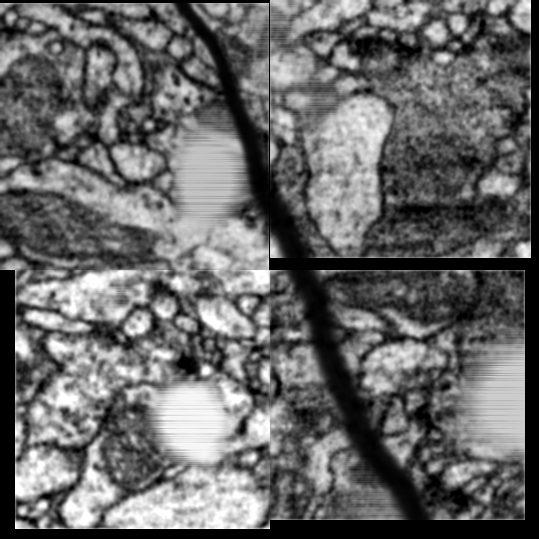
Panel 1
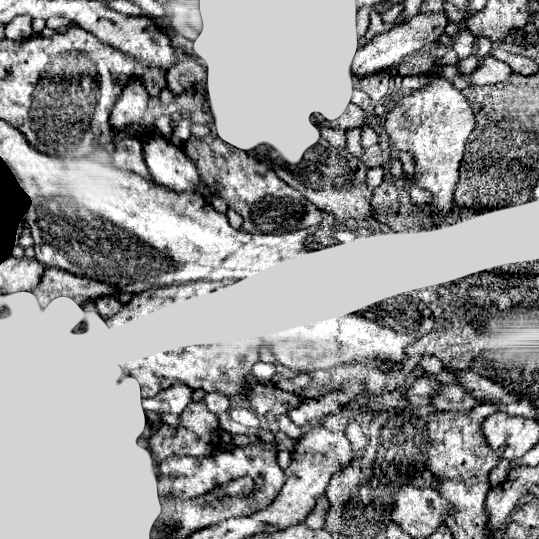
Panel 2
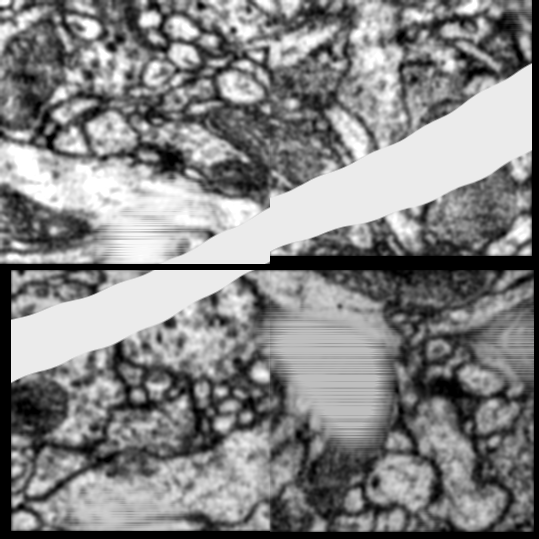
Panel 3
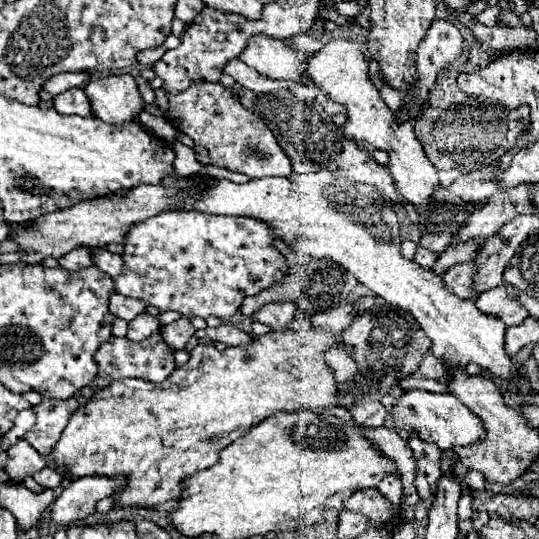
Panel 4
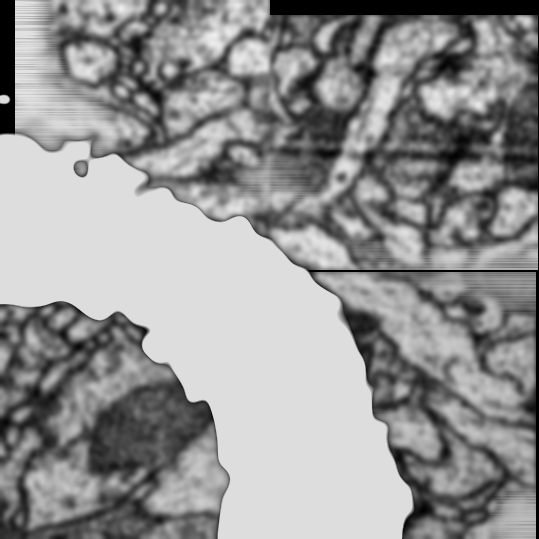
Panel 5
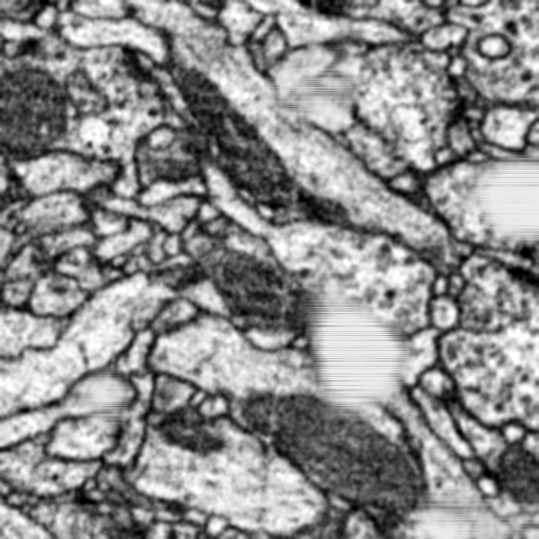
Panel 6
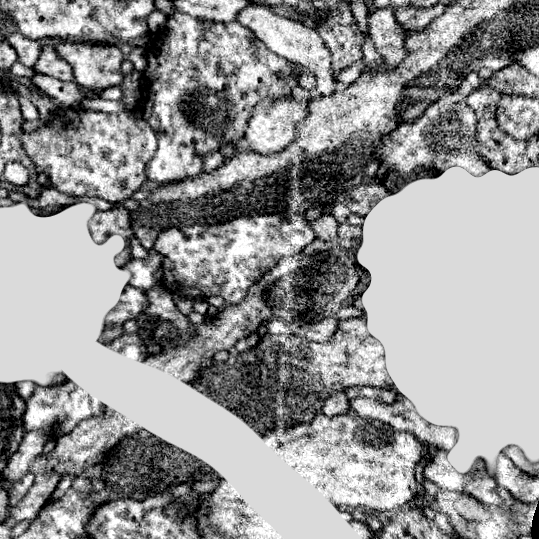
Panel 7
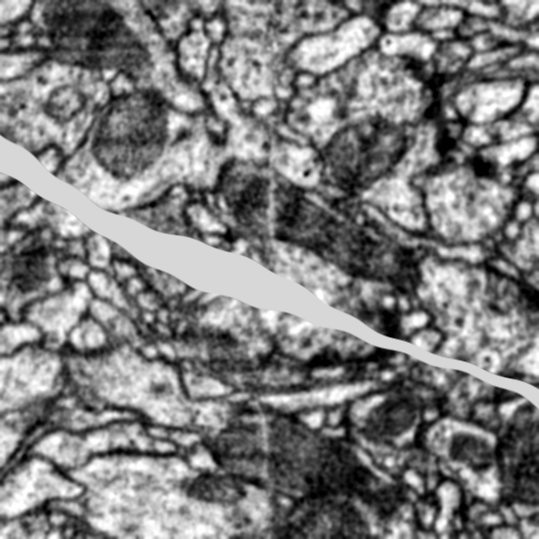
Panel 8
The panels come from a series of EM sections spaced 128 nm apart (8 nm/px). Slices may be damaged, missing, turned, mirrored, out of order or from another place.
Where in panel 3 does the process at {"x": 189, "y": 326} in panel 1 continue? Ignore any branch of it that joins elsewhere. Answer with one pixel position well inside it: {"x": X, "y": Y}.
{"x": 201, "y": 392}

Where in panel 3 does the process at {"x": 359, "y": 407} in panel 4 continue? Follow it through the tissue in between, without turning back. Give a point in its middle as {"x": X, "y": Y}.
{"x": 353, "y": 502}

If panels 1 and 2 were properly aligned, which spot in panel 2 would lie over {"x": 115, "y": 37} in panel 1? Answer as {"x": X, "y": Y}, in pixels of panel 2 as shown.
{"x": 145, "y": 32}

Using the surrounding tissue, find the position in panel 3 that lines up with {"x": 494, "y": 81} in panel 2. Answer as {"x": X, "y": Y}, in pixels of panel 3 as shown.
{"x": 436, "y": 52}

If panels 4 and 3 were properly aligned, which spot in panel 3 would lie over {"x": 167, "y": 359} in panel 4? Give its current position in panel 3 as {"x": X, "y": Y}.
{"x": 187, "y": 430}

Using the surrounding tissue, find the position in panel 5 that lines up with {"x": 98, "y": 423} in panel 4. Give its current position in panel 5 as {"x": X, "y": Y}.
{"x": 20, "y": 416}

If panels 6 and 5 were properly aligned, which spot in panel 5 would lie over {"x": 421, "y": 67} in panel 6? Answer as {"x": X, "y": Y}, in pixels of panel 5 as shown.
{"x": 174, "y": 19}

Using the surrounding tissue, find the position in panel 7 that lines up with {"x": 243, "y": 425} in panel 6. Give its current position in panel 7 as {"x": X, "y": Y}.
{"x": 307, "y": 414}

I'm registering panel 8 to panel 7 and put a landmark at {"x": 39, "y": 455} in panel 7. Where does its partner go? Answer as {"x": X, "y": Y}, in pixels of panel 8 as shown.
{"x": 461, "y": 497}

